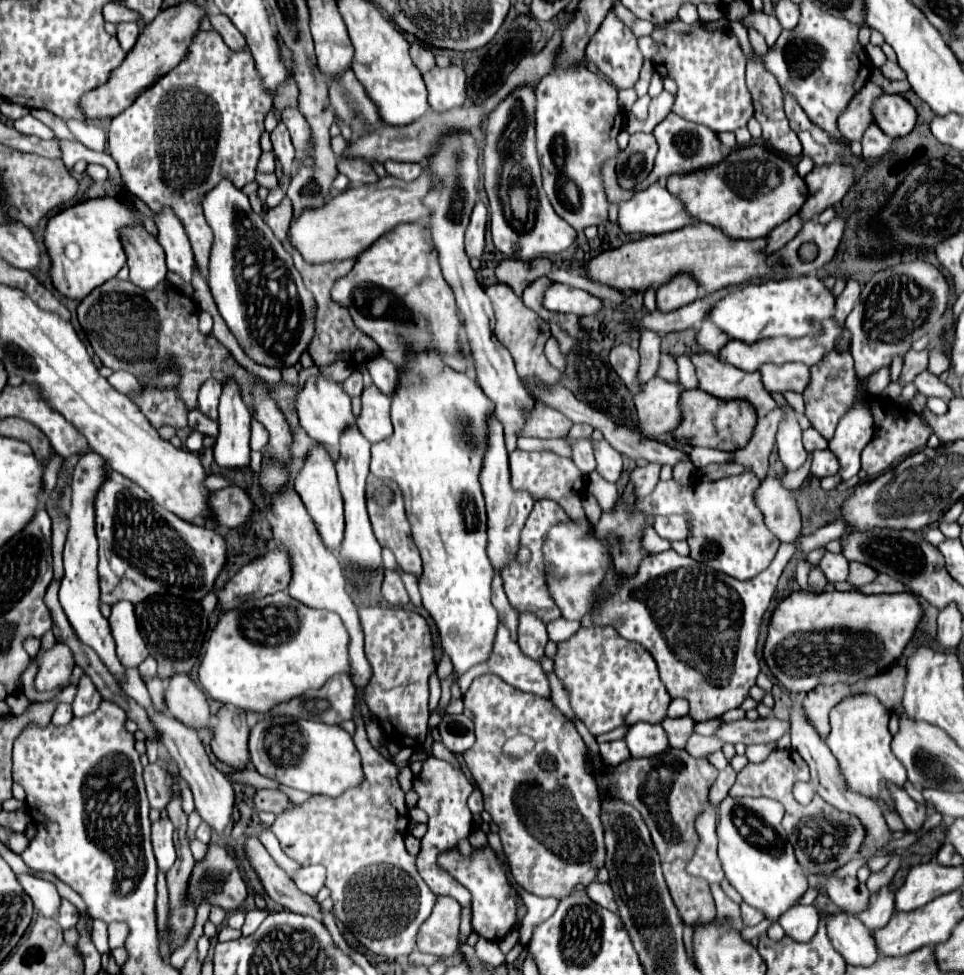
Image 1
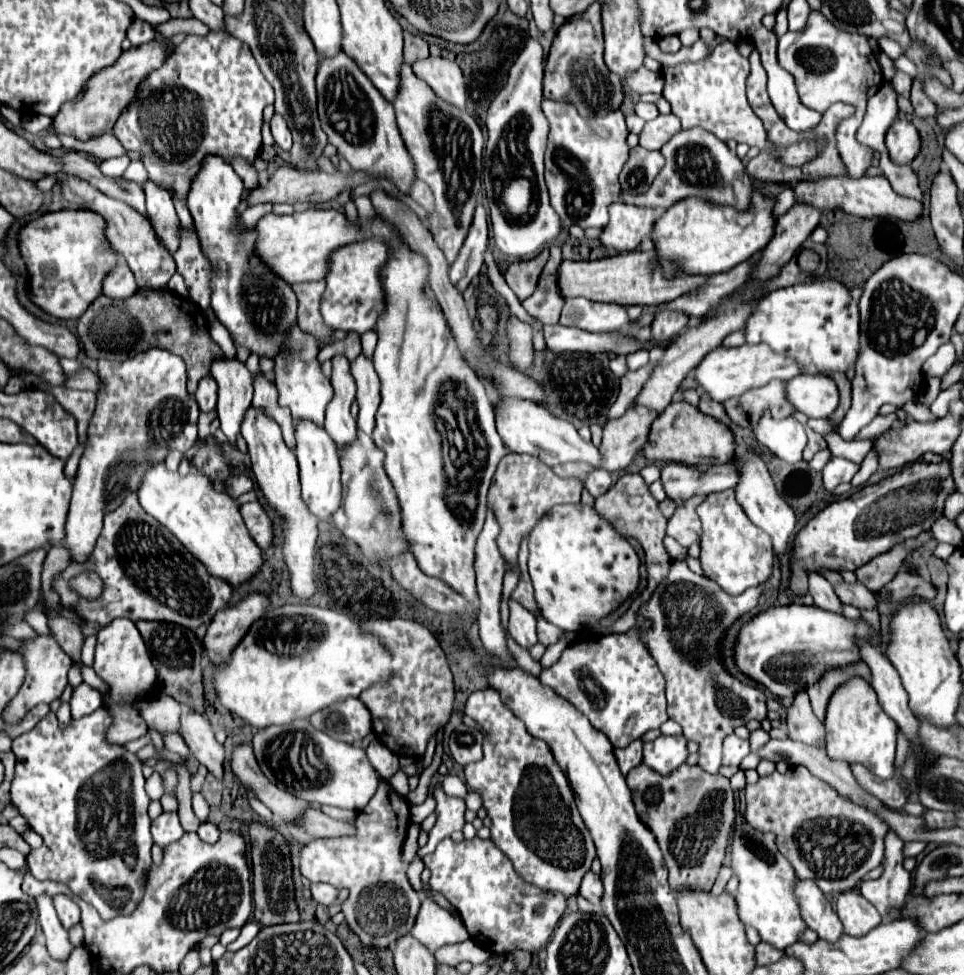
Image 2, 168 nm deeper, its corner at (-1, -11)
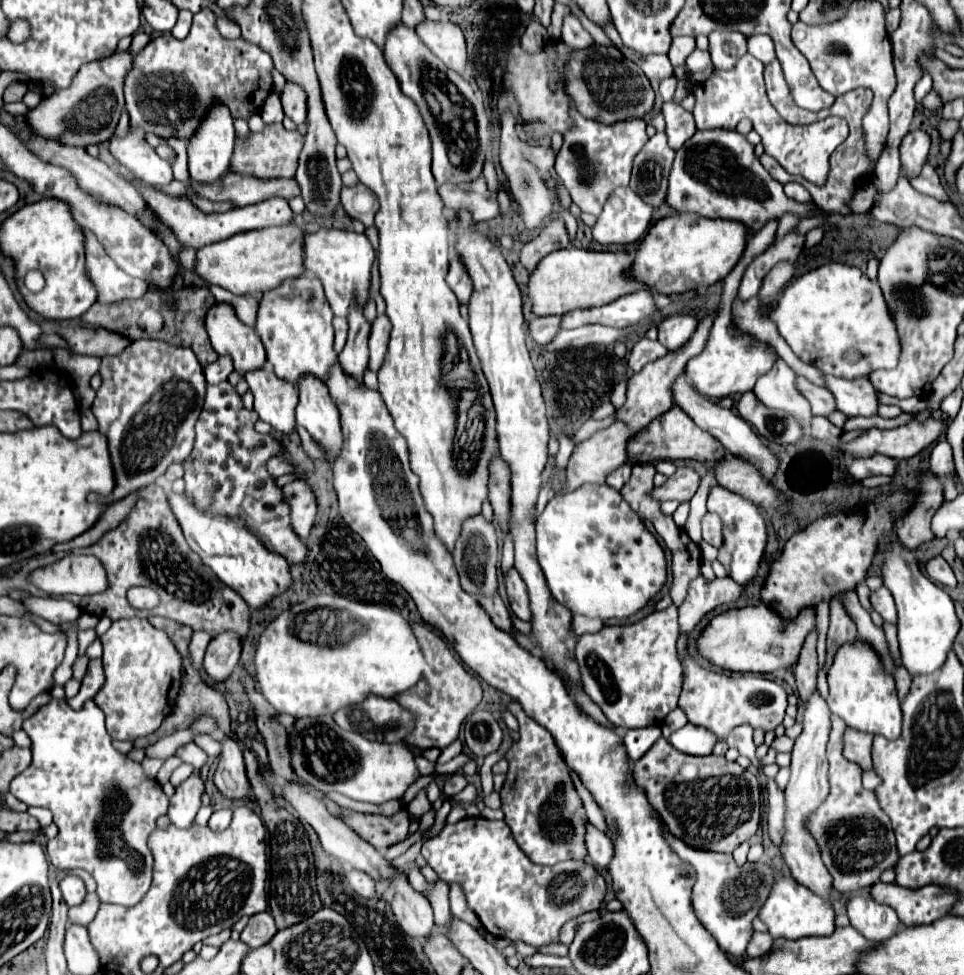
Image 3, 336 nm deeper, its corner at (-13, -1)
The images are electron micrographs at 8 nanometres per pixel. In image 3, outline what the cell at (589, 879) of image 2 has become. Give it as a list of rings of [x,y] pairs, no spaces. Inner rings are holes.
[[[595,826],[587,828],[587,850],[589,860],[595,868],[607,868],[613,858],[613,844],[607,834],[599,832]]]

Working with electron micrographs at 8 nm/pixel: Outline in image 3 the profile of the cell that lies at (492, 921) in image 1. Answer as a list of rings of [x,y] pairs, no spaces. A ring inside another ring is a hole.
[[[463,818],[457,824],[447,824],[441,834],[423,842],[421,848],[427,864],[437,872],[437,876],[445,882],[459,882],[465,890],[469,908],[479,916],[483,928],[495,938],[509,938],[513,942],[521,940],[535,948],[557,942],[561,926],[585,912],[591,912],[601,906],[605,894],[603,876],[589,866],[587,862],[567,860],[557,866],[537,866],[533,864],[525,852],[517,846],[511,836],[509,826],[503,820],[485,820],[485,818]]]

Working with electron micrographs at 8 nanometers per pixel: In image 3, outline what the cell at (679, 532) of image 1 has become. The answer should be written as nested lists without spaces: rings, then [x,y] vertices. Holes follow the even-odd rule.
[[[707,512],[707,514],[701,518],[701,530],[703,530],[703,540],[705,540],[705,542],[709,542],[709,544],[713,544],[713,546],[719,546],[719,544],[723,542],[719,516]]]

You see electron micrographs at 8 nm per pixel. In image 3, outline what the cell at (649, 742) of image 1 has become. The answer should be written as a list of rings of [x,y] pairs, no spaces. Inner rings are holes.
[[[685,724],[683,728],[675,730],[667,740],[675,750],[679,750],[683,754],[707,756],[707,754],[711,754],[711,750],[717,742],[717,736],[707,728],[699,728],[695,724]]]

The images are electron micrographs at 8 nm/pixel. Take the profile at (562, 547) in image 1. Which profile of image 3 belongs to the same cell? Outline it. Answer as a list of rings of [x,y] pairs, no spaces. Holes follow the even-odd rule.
[[[607,484],[579,486],[573,492],[559,494],[549,500],[545,512],[535,522],[537,528],[537,556],[553,598],[569,608],[573,614],[589,618],[629,618],[641,610],[663,586],[665,552],[655,536],[643,526],[639,516],[627,506],[621,494]]]

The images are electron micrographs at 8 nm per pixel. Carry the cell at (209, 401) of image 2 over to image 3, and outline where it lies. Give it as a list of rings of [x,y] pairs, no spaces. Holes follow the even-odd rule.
[[[219,356],[213,364],[209,364],[205,370],[205,378],[207,378],[207,384],[221,384],[227,380],[227,376],[233,372],[231,368],[231,360],[227,360],[227,356]]]

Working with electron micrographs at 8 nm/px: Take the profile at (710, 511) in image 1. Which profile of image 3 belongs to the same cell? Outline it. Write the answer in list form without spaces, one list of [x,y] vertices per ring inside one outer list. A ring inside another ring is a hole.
[[[713,486],[709,496],[711,498],[707,500],[707,510],[719,514],[719,518],[723,520],[723,544],[719,548],[717,560],[725,566],[727,574],[735,582],[749,584],[759,572],[759,564],[767,546],[767,524],[761,514],[763,508],[723,486]]]

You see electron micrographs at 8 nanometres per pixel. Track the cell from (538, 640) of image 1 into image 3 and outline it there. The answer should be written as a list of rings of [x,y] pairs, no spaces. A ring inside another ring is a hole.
[[[515,568],[509,570],[507,574],[507,596],[509,596],[509,606],[511,610],[521,618],[521,620],[531,620],[531,608],[529,608],[529,594],[523,578]]]

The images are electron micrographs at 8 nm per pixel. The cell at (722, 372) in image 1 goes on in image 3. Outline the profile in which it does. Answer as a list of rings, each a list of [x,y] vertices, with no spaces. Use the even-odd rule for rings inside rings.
[[[803,376],[795,378],[795,386],[809,400],[809,404],[813,408],[813,414],[827,416],[827,414],[831,414],[835,410],[835,400],[831,400],[831,394],[825,388],[815,386],[813,382],[809,382]]]

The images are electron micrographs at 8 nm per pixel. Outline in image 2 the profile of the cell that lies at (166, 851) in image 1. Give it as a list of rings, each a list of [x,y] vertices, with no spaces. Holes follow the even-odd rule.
[[[163,812],[161,816],[157,816],[151,824],[151,834],[153,834],[153,840],[155,844],[159,844],[161,848],[165,848],[167,844],[179,840],[185,832],[181,828],[181,822],[179,822],[179,816],[177,812]]]

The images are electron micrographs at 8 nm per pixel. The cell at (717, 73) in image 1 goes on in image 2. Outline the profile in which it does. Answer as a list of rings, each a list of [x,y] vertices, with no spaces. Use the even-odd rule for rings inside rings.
[[[721,42],[707,60],[695,64],[679,64],[669,70],[663,68],[663,78],[665,78],[663,96],[671,104],[673,114],[679,116],[683,130],[699,126],[715,134],[723,142],[737,140],[749,146],[757,146],[759,150],[769,150],[773,158],[777,158],[779,162],[791,168],[803,166],[813,158],[817,158],[823,144],[817,144],[815,140],[799,140],[795,144],[789,144],[787,148],[769,142],[763,122],[755,116],[755,112],[747,102],[745,96],[747,76],[749,76],[749,60],[737,52],[737,46],[733,42]]]

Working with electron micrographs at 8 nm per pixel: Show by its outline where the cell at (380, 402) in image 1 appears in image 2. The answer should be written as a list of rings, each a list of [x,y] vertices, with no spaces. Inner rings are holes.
[[[359,354],[351,362],[351,372],[357,382],[357,402],[359,402],[359,416],[357,416],[357,428],[365,434],[371,434],[375,428],[375,414],[381,404],[381,392],[379,392],[379,376],[373,368],[373,360],[365,354]]]

